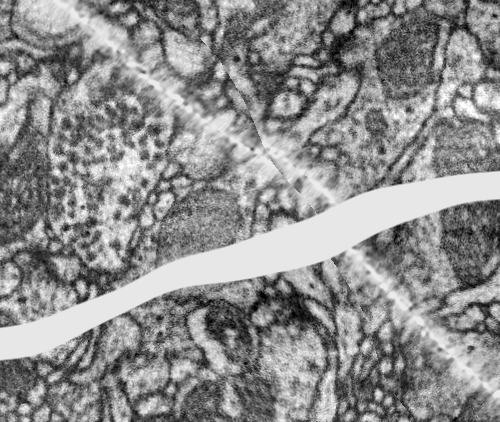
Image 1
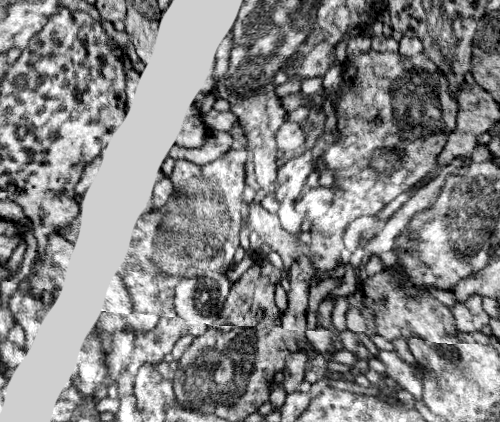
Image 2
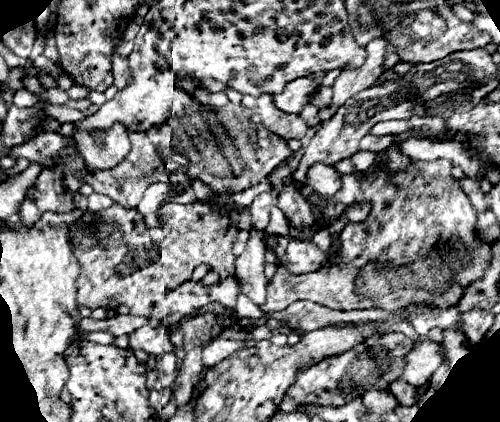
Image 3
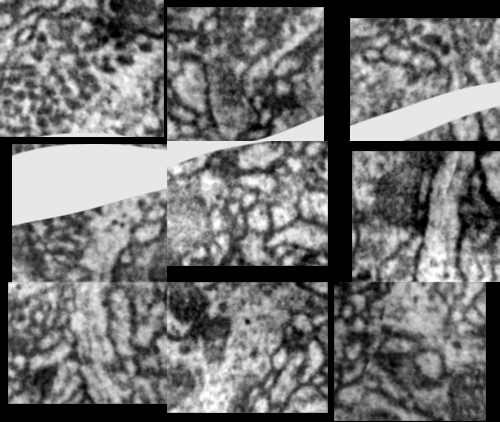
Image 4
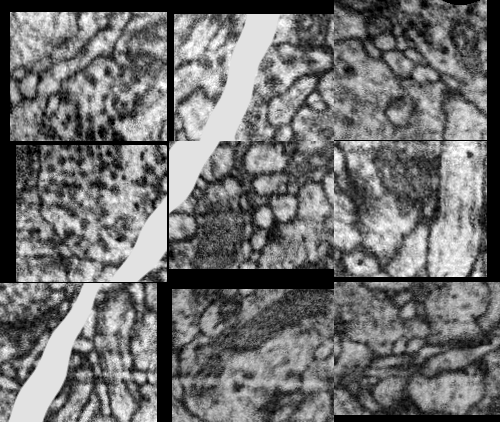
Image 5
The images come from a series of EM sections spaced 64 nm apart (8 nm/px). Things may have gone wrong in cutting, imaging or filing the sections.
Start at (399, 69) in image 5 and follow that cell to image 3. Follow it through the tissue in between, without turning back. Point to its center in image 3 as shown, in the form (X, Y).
(471, 187)

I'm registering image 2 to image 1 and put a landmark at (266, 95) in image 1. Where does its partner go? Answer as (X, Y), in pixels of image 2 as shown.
(278, 122)

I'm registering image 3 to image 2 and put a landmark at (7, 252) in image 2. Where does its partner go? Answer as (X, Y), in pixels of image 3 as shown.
(84, 83)

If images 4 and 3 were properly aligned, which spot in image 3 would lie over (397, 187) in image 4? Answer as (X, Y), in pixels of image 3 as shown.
(383, 274)

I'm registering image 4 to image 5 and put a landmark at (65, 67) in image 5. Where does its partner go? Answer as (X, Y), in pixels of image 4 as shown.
(43, 10)

